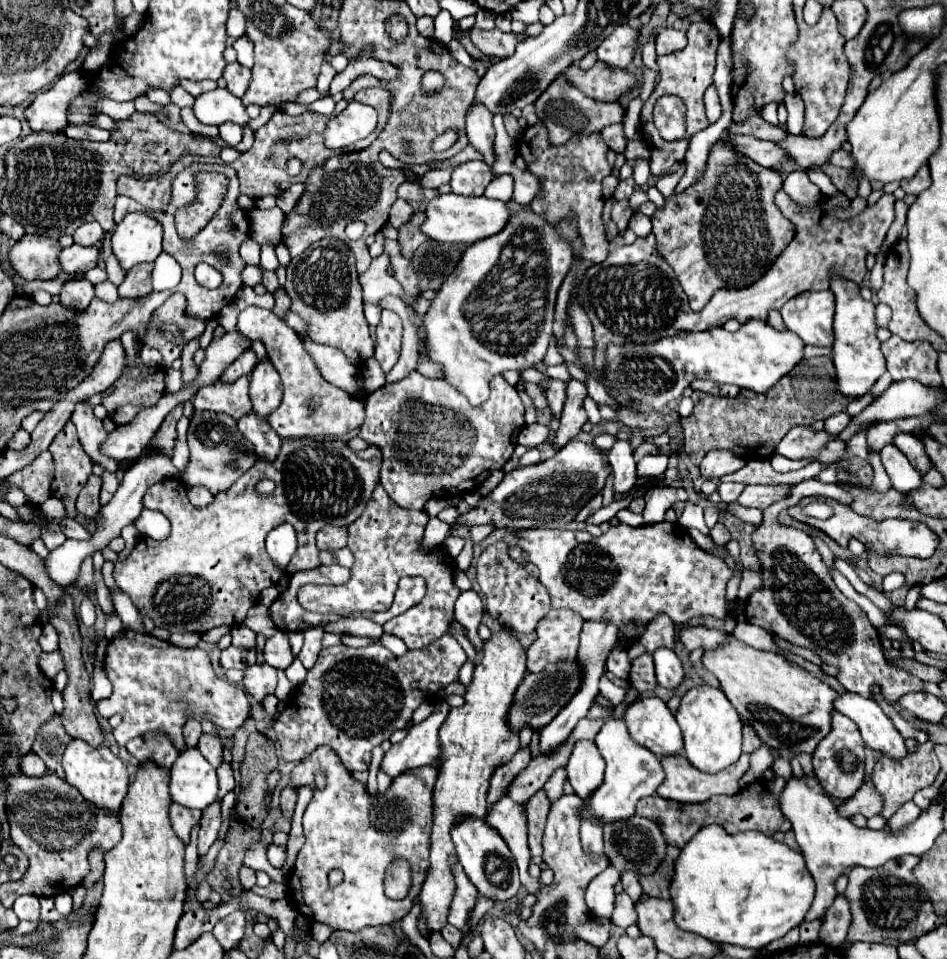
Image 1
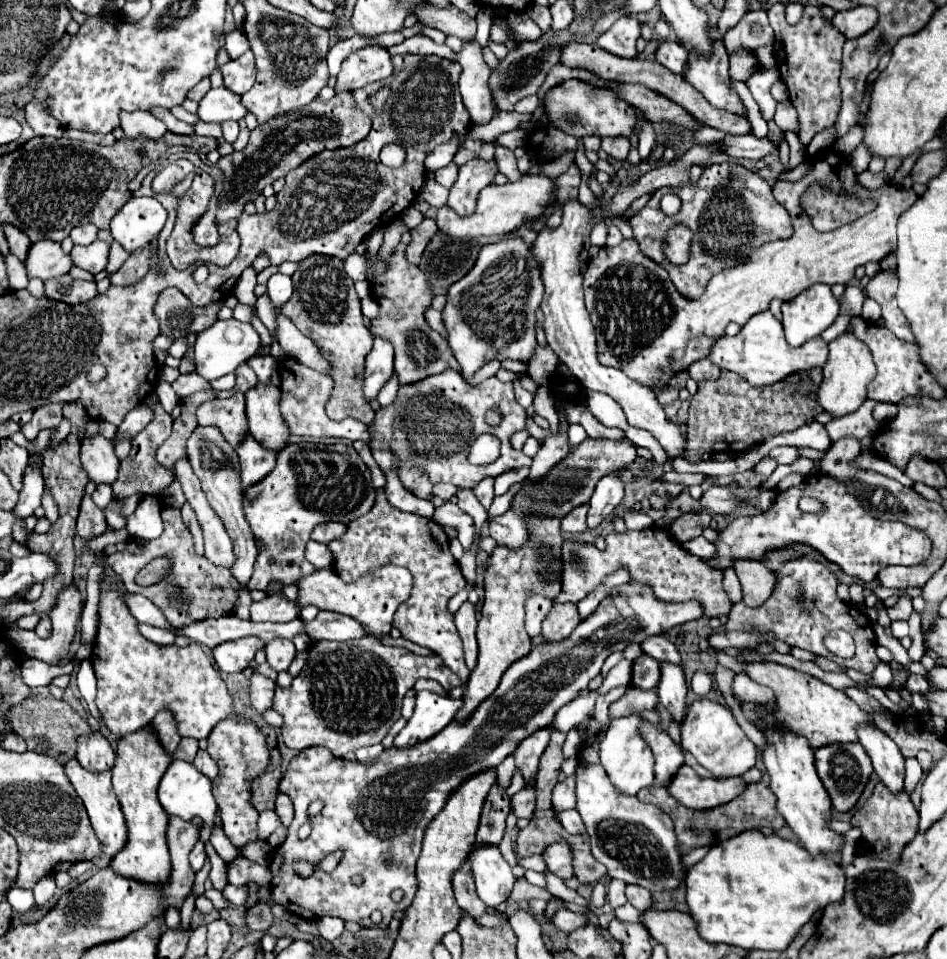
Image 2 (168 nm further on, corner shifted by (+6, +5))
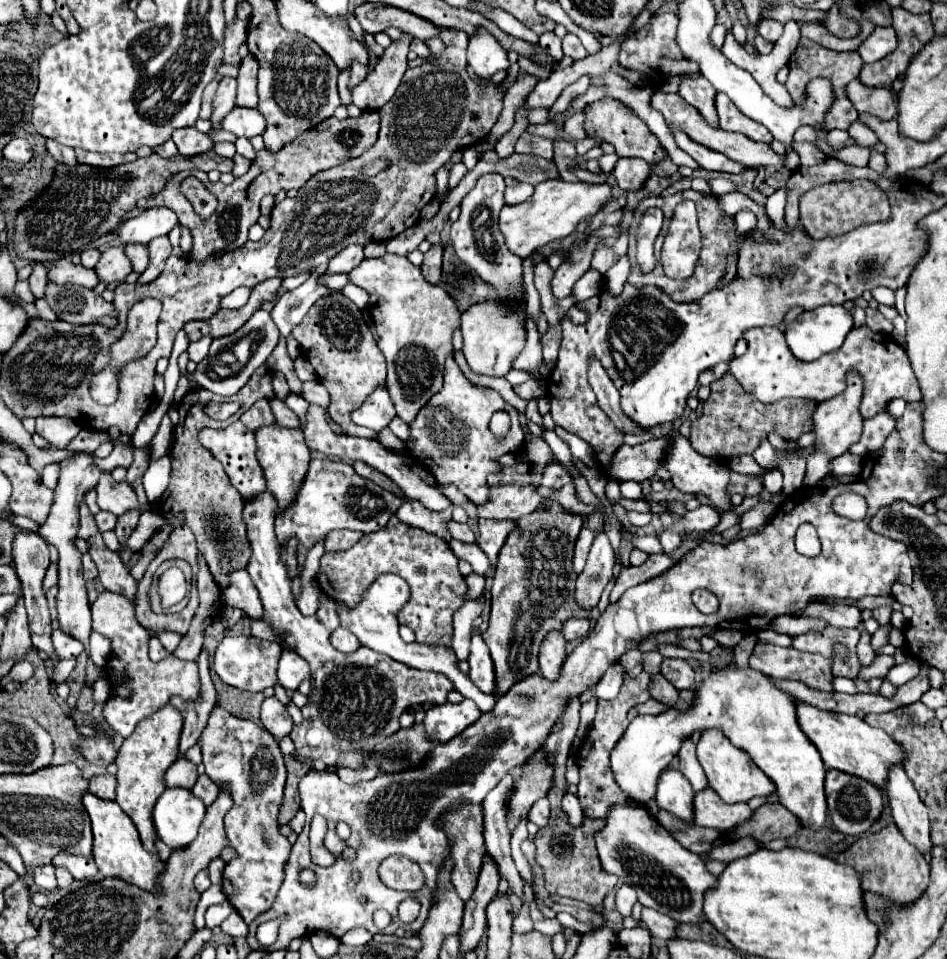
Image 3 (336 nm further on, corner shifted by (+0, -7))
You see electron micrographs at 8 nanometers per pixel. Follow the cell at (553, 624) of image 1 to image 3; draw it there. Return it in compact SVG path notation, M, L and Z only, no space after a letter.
M568 618L568 620L562 624L562 634L564 634L566 642L586 638L588 632L590 632L590 622L588 622L586 618Z

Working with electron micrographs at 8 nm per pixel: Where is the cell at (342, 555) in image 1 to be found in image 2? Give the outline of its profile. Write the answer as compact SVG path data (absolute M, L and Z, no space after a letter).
M310 540L308 546L306 546L306 560L310 564L314 564L316 568L332 566L332 554L330 554L328 546L320 544L320 542L314 542L314 540Z

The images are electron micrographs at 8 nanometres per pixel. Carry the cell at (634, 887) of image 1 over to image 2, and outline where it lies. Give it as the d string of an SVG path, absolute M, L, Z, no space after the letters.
M628 886L628 888L626 888L626 898L628 898L628 902L630 902L634 908L638 908L640 914L644 914L646 910L652 908L652 894L650 894L650 890L646 890L646 888Z

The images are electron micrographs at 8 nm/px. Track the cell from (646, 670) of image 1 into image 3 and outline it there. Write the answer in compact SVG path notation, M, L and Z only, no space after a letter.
M654 674L650 678L650 694L654 700L668 706L674 706L678 702L678 690L662 674Z

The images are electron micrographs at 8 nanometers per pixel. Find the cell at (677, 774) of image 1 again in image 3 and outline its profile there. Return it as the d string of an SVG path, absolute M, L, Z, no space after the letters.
M704 788L694 796L694 824L714 830L730 830L738 826L746 818L750 818L752 810L748 802L726 804L712 788Z

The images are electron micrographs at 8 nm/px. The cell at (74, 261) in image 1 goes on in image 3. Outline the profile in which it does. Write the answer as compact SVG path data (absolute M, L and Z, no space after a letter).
M108 248L102 252L102 258L96 264L94 272L100 278L100 282L112 286L116 282L122 282L132 272L132 264L126 258L124 248Z

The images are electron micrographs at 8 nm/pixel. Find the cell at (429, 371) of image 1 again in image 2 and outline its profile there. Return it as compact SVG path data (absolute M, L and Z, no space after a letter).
M398 244L394 248L394 254L388 260L384 260L386 272L382 272L380 276L371 276L373 264L380 258L379 255L376 254L372 258L365 254L367 270L370 270L367 271L370 273L366 273L366 276L370 276L368 278L370 290L374 300L380 306L380 314L370 324L370 332L374 336L386 338L394 346L394 372L398 374L400 386L414 384L422 378L440 374L446 368L458 368L456 358L450 354L448 342L438 332L434 332L424 320L424 312L432 306L432 298L434 298L434 292L430 290L430 284L426 282L426 274L422 274L418 266L412 266L410 262L406 262L404 252L406 252L406 244Z

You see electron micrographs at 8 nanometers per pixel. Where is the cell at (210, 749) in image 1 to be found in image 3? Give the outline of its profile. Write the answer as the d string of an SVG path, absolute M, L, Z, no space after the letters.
M200 774L198 776L198 782L194 784L194 788L192 788L192 792L198 796L198 798L202 798L202 802L206 804L206 806L210 806L212 802L216 802L216 798L218 798L218 786L208 778L208 774Z

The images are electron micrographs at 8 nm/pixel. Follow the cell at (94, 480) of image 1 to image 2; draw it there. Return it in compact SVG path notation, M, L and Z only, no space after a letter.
M86 494L82 498L82 506L80 506L80 516L78 516L78 536L86 538L86 540L92 540L96 536L102 536L106 532L108 524L104 520L104 512L98 510L92 502L92 498Z

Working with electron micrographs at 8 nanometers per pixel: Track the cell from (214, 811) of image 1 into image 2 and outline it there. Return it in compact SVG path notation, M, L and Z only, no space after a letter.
M198 842L198 844L194 846L194 850L190 852L190 864L192 864L192 870L194 870L194 872L202 870L202 866L204 866L204 860L206 860L204 844L202 844L202 842Z

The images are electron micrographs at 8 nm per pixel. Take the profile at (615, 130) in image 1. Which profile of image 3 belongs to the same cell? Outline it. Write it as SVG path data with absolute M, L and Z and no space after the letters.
M620 158L616 162L612 174L620 188L636 190L636 188L644 186L644 182L650 174L650 166L648 166L648 162L644 162L640 158Z

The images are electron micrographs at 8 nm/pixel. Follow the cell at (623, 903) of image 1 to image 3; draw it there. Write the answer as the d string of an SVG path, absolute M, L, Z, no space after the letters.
M620 886L618 892L616 892L616 910L622 914L622 916L630 916L632 914L632 908L636 904L636 892L630 888L630 886Z

